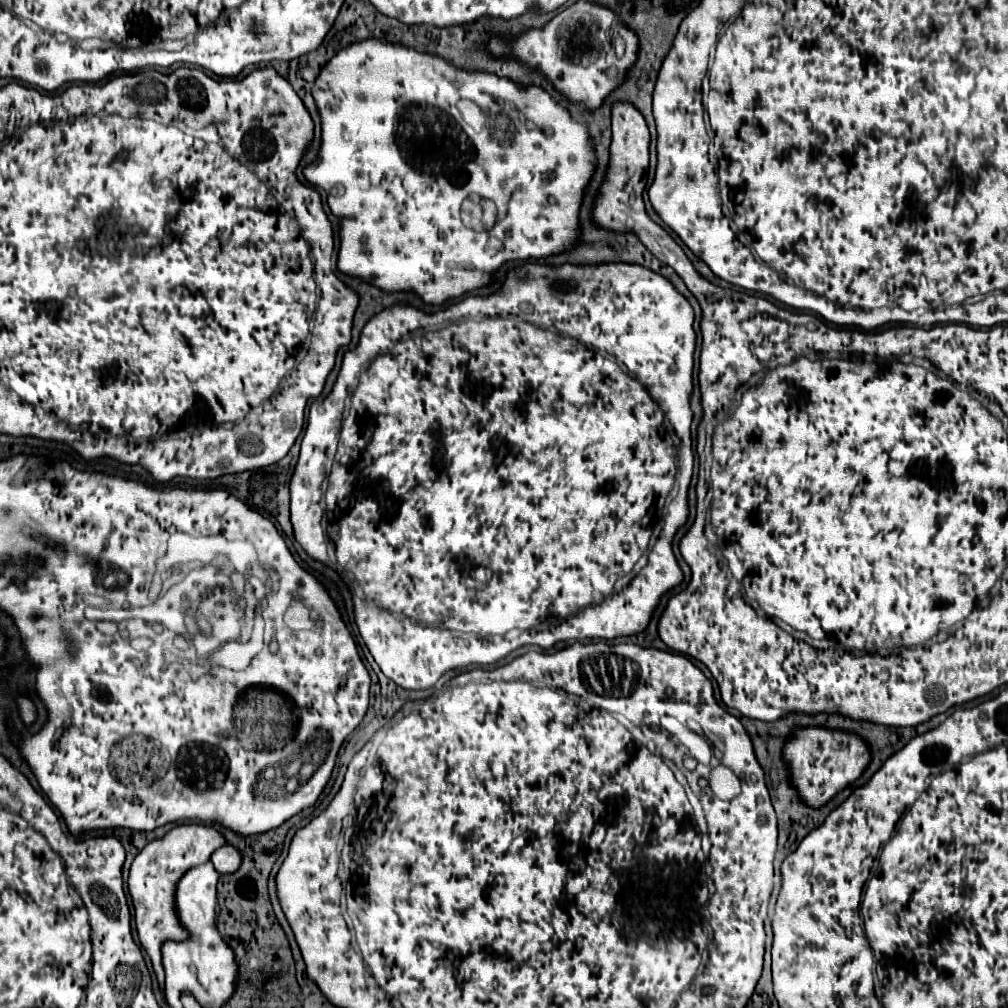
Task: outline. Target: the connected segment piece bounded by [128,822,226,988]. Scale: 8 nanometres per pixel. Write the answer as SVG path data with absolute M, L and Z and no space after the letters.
M188 822L178 824L170 832L166 832L162 838L156 838L148 842L138 856L134 858L130 866L130 880L128 880L128 892L132 896L134 912L136 912L136 930L140 944L148 952L156 978L160 982L160 988L164 988L164 970L160 962L160 946L164 940L184 940L188 938L186 930L178 924L174 914L174 886L178 878L190 870L192 866L204 864L210 860L212 852L226 844L226 838L220 834L218 828L204 824L204 822Z

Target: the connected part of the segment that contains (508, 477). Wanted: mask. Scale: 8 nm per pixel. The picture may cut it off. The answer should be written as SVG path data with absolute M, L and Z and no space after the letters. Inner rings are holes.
M528 262L528 263L526 263L526 264L522 264L522 265L520 265L520 266L516 266L516 268L512 268L512 270L508 270L508 272L506 272L506 280L504 280L504 284L502 284L502 288L500 288L500 290L498 290L498 292L494 292L494 294L488 294L488 296L468 296L468 298L464 298L464 300L460 300L460 302L454 302L454 304L450 304L450 306L448 306L448 308L446 308L446 310L440 310L440 312L434 312L434 314L426 314L426 312L424 312L424 310L420 310L420 308L414 308L414 306L410 306L410 304L402 304L402 302L396 302L396 304L392 304L392 306L388 306L388 308L384 308L384 310L382 310L382 312L378 312L378 314L374 314L374 316L372 316L372 320L368 320L368 324L366 324L366 326L364 326L364 328L362 328L362 334L360 334L360 342L358 342L358 346L356 346L356 348L354 348L354 350L350 350L350 352L346 352L346 354L344 354L344 362L342 362L342 370L340 370L340 374L338 374L338 380L336 380L336 384L335 384L335 385L334 385L334 387L333 387L333 389L332 389L332 392L330 392L330 394L328 394L328 396L327 396L327 397L326 397L326 398L325 398L325 399L323 399L323 400L322 400L322 401L321 401L321 402L320 402L320 403L319 403L319 400L315 400L315 401L313 401L313 402L312 402L312 404L311 404L311 406L310 406L310 414L308 414L308 426L306 426L306 432L304 432L304 438L302 438L302 446L300 446L300 458L298 458L298 464L296 464L296 468L294 468L294 474L292 474L292 480L290 480L290 522L292 522L292 528L294 528L294 538L296 538L296 542L298 542L298 544L300 544L300 546L302 546L302 550L304 550L304 552L306 552L306 554L308 554L308 556L310 556L310 558L314 558L314 560L316 560L316 562L322 562L322 564L325 564L325 565L327 565L327 564L328 564L328 560L329 560L329 557L328 557L328 553L327 553L327 549L328 549L328 543L327 543L327 541L326 541L326 537L327 537L327 535L326 535L326 525L325 525L325 524L324 524L324 523L323 523L323 522L328 522L328 536L330 536L330 542L332 542L332 544L334 544L334 550L336 550L336 560L338 560L338 566L340 566L340 570L348 570L348 571L340 571L340 574L348 574L348 575L343 575L343 576L342 576L342 578L343 578L343 579L344 579L344 581L345 581L345 582L346 582L346 583L347 583L347 585L348 585L348 587L349 587L349 589L350 589L350 591L351 591L351 594L352 594L352 598L353 598L353 602L354 602L354 620L356 620L356 626L358 626L358 630L360 630L360 636L361 636L361 637L362 637L362 638L363 638L363 640L364 640L364 644L366 644L366 646L368 646L368 650L370 650L370 654L372 654L372 656L374 656L374 660L376 660L376 664L378 664L378 666L380 666L380 670L382 670L382 672L384 672L384 676L386 676L386 678L390 678L390 680L392 680L392 682L396 682L396 684L398 684L398 686L400 686L400 688L404 688L404 690L428 690L428 688L432 688L432 686L434 686L434 684L436 684L436 682L438 682L438 680L440 680L440 678L442 678L442 676L444 676L444 674L446 674L446 672L450 672L450 670L456 670L456 668L464 668L464 666L470 666L470 664L480 664L480 666L490 666L490 664L496 664L496 662L500 662L500 660L502 660L502 658L506 658L506 656L508 656L508 654L510 654L510 652L512 652L512 650L516 650L516 648L520 648L520 646L528 646L528 644L534 644L534 646L540 646L540 648L542 648L542 650L550 650L550 648L552 648L552 646L554 646L554 644L556 644L556 642L566 642L566 640L574 640L574 642L580 642L580 640L586 640L586 638L602 638L602 640L614 640L614 638L618 638L618 636L634 636L634 634L640 634L640 632L644 632L644 630L646 630L646 628L648 628L648 624L650 624L650 620L652 620L652 616L654 616L654 612L656 612L656 608L658 608L658 604L660 604L660 598L662 598L662 596L664 596L664 594L666 594L666 592L668 592L668 590L672 590L672 588L676 588L676 586L680 586L680 584L682 584L682 580L684 580L684 572L682 572L682 570L680 570L680 566L678 566L678 562L676 562L676 556L674 556L674 552L672 552L672 540L674 540L674 536L676 536L676 532L678 532L678 528L680 528L680 526L684 526L684 524L686 524L686 520L688 520L688 486L690 486L690 480L692 480L692 466L694 466L694 454L692 454L692 442L690 442L690 424L692 424L692 418L694 418L694 414L692 414L692 408L690 408L690 396L692 396L692 392L694 392L694 380L692 380L692 368L694 368L694 348L696 348L696 332L694 332L694 326L692 326L692 324L694 324L694 310L692 310L692 306L690 306L690 304L688 304L688 300L686 300L686 298L684 298L684 296L682 296L682 294L680 294L680 292L676 292L676 288L674 288L674 286L672 286L672 284L670 284L670 282L668 282L668 280L666 280L666 278L664 278L664 276L660 276L660 274L656 274L656 272L652 272L652 270L648 270L648 268L640 268L640 266L636 266L636 264L596 264L596 266L574 266L574 264L562 264L562 266L548 266L548 264L539 264L539 263L531 263L531 262ZM560 280L564 280L564 282L566 282L566 284L568 284L568 286L570 286L570 288L566 288L566 290L560 290L560 288L554 288L554 284L556 284L556 282L560 282ZM612 356L616 356L616 358L618 358L618 360L620 360L620 362L622 362L622 364L626 364L626 366L628 366L628 370L632 370L632 372L634 372L634 374L636 374L636 376L630 376L630 374L628 374L628 370L626 370L626 368L624 368L624 366L622 366L622 364L620 364L620 362L612 362ZM360 364L362 364L362 366L364 366L364 372L362 372L362 376L360 376L360 382L358 382L358 386L356 386L356 390L354 390L354 392L352 392L352 404L350 404L350 408L348 408L348 410L346 410L346 412L344 412L344 418L342 418L342 410L344 410L344 408L342 408L342 404L344 404L344 400L346 400L346 396L348 396L348 394L350 394L350 390L352 390L352 388L354 388L354 380L358 380L358 374L360 374ZM660 408L662 408L662 412L664 412L664 414L666 414L666 416L668 416L668 418L670 418L670 422L672 422L672 426L674 426L674 430L676 430L676 434L678 434L678 436L680 436L680 450L678 450L678 476L676 476L676 448L674 448L674 442L672 442L672 440L670 440L670 438L666 438L666 436L664 436L664 430L662 430L662 428L664 428L664 426L662 426L662 424L664 424L664 414L662 414L662 412L660 412ZM331 453L332 453L332 454L335 454L335 453L336 453L336 458L334 458L334 466L332 466L332 472L330 472L330 476L328 476L328 475L327 475L327 474L326 474L326 473L325 473L325 467L324 467L324 464L325 464L325 460L326 460L326 458L327 458L327 457L330 457L330 456L329 456L329 454L331 454ZM327 476L328 476L328 490L326 490L326 509L325 509L325 506L324 506L324 504L323 504L323 497L324 497L324 488L323 488L323 484L324 484L324 482L325 482L325 480L326 480L326 479L327 479ZM680 476L686 476L686 484L684 484L684 482L682 482L682 480L680 480ZM674 478L676 478L676 490L672 490L672 492L670 492L670 496L668 496L668 488L672 488L672 480L674 480ZM656 524L658 524L658 526L660 526L660 528L662 528L662 530L660 530L660 536L658 536L658 540L656 540L656 546L654 546L654 558L652 558L652 556L650 556L650 564L648 564L648 566L646 566L646 568L644 568L644 570L642 570L642 572L640 572L640 574L638 574L638 576L636 576L636 578L634 578L634 580L632 580L632 582L630 582L630 586L628 586L628 588L626 588L626 590L622 590L622 592L620 592L620 594L614 594L614 584L616 584L616 580L618 580L618 576L624 576L624 574L630 574L630 570L632 570L632 568L634 568L634 564L636 564L636 562L638 562L638 560L640 560L640 558L642 558L642 556L644 556L644 554L646 554L646 548L648 548L648 540L650 540L650 538L652 538L652 534L654 534L654 526L656 526Z

